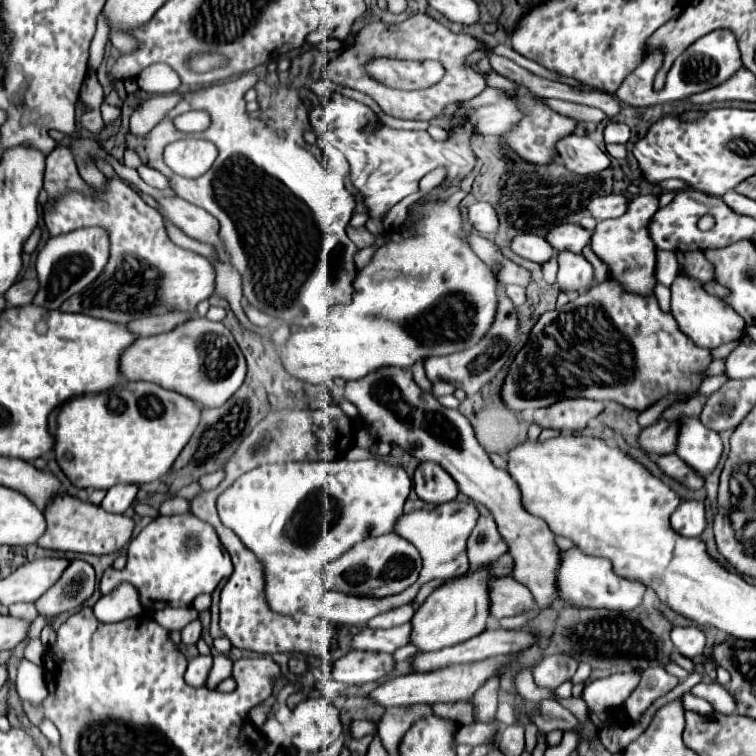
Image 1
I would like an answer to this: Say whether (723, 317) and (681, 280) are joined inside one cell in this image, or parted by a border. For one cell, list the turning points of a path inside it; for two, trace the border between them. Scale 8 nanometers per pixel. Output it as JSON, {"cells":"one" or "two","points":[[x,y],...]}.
{"cells":"one","points":[[705,314]]}

